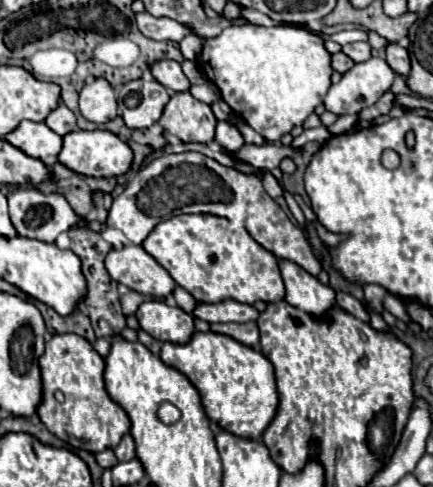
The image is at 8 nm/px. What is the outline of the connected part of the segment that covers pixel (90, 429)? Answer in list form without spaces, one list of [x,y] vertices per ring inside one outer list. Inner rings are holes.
[[[54,335],[46,343],[46,351],[40,357],[42,387],[44,397],[38,407],[40,421],[52,431],[58,439],[70,443],[76,449],[90,453],[100,453],[104,449],[114,449],[122,435],[130,431],[130,419],[126,411],[116,405],[104,389],[104,359],[94,351],[94,347],[80,335]],[[56,393],[64,395],[60,403]]]

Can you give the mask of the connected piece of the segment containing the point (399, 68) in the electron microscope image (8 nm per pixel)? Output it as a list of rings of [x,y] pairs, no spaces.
[[[388,43],[386,45],[386,63],[392,67],[392,71],[396,71],[404,77],[410,73],[408,51],[404,47],[400,47],[398,43]]]

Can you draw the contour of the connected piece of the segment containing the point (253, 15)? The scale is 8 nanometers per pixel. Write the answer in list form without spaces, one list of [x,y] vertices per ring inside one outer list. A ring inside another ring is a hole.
[[[242,8],[242,13],[245,19],[254,25],[260,25],[265,27],[271,27],[271,26],[278,26],[282,25],[280,22],[276,22],[267,15],[260,13],[259,11],[256,11],[252,8]]]

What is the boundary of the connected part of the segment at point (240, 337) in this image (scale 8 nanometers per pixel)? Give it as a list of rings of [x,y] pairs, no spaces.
[[[250,321],[250,323],[212,323],[210,329],[214,333],[228,335],[248,347],[258,347],[258,343],[260,343],[258,325],[254,321]]]

